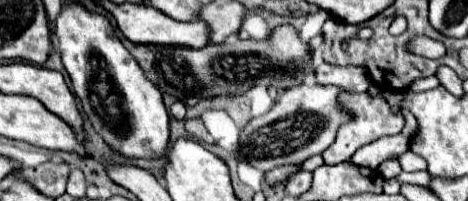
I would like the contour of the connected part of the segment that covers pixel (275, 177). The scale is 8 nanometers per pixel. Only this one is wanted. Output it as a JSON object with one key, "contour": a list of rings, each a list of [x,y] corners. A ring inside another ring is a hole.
{"contour":[[[280,167],[280,169],[272,169],[270,173],[266,173],[266,181],[268,181],[270,185],[276,185],[276,183],[280,183],[282,179],[286,179],[288,175],[296,173],[296,171],[298,171],[298,167]]]}

